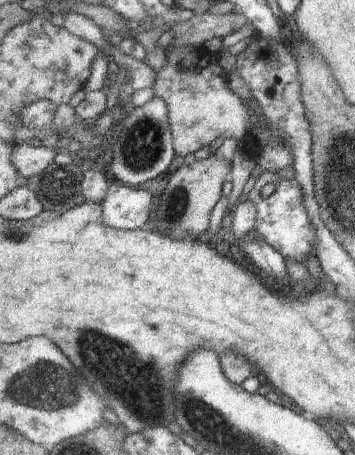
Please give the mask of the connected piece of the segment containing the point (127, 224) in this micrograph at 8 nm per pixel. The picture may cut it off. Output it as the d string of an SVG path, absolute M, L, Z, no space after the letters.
M113 180L102 202L104 219L118 229L140 229L153 218L156 202L151 192Z

